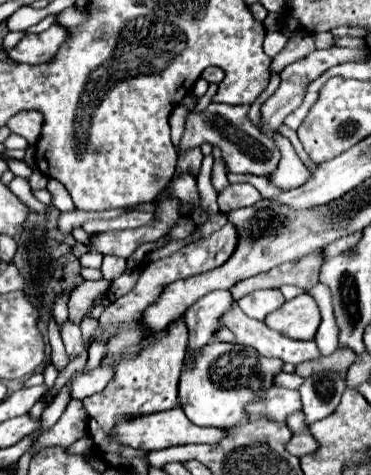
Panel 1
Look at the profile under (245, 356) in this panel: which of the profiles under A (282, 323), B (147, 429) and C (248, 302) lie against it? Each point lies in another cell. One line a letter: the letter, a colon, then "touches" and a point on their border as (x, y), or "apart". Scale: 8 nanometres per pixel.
A: apart
B: touches (199, 424)
C: apart

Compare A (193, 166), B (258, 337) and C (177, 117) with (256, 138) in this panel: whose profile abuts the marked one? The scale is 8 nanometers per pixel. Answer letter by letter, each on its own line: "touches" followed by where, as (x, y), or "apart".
A: touches (189, 150)
B: apart
C: touches (182, 131)

